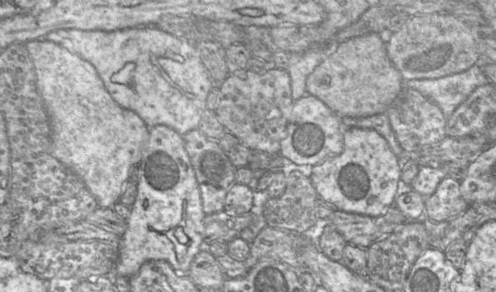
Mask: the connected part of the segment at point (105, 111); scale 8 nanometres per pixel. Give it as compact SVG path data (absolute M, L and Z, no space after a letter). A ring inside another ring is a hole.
M46 39L31 40L26 42L24 45L33 62L38 91L44 102L50 120L51 154L63 165L73 171L83 181L87 189L97 201L97 208L113 208L113 206L119 201L124 186L128 181L130 168L138 165L141 160L144 147L149 137L149 127L134 111L124 109L114 101L114 99L107 91L103 81L99 77L96 69L89 62L80 58L78 55L69 52L60 45Z

